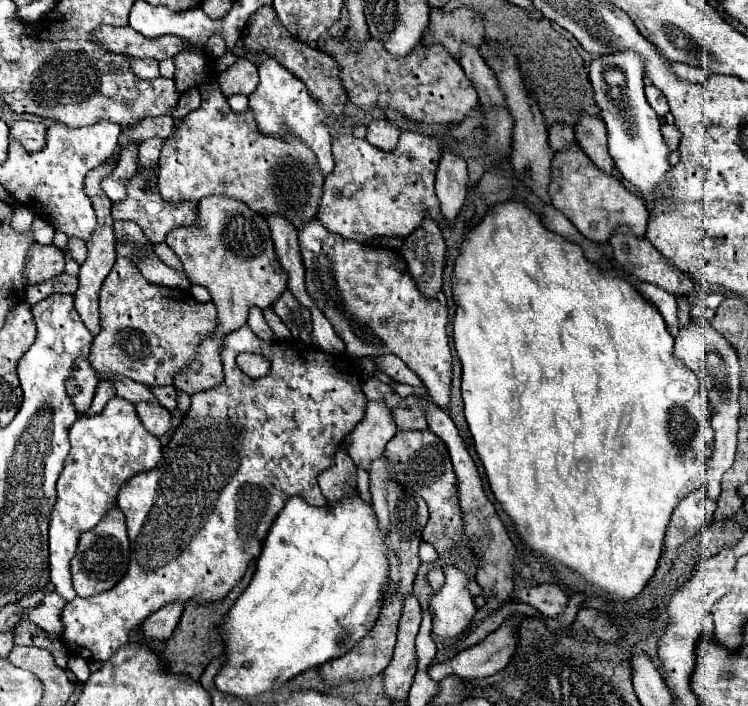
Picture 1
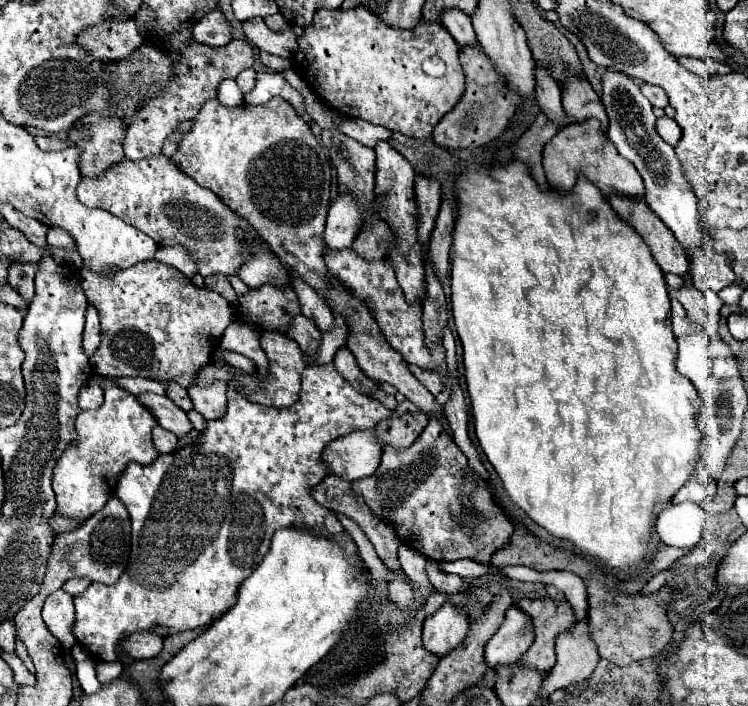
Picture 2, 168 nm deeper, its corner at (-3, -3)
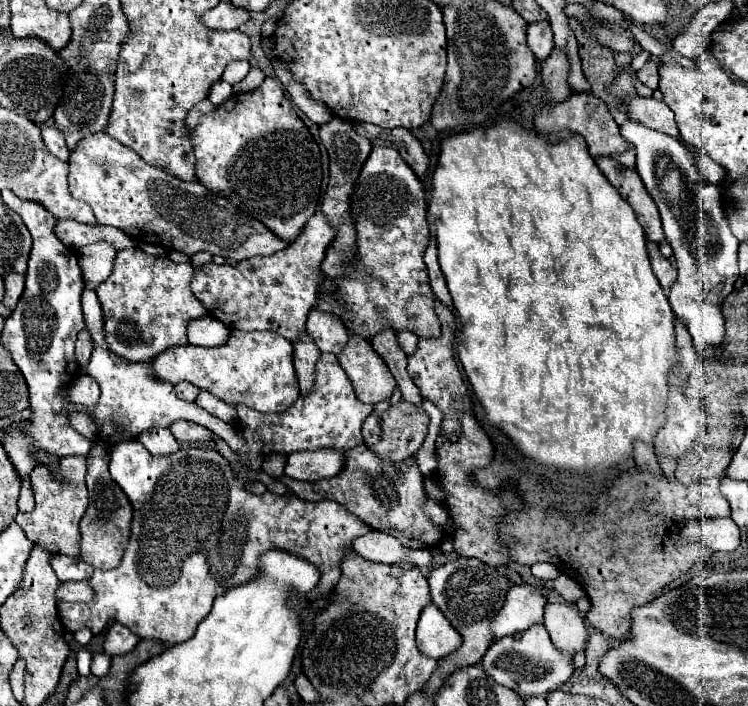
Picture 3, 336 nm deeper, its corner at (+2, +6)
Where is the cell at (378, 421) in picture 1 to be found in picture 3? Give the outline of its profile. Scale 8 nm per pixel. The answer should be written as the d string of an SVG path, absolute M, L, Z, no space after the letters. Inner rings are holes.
M319 449L291 453L285 463L285 475L299 481L319 481L335 477L343 467L343 451Z

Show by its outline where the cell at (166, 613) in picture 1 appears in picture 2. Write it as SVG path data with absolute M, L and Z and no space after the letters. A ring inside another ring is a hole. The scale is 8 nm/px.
M144 630L144 632L136 632L136 634L130 634L122 646L124 650L134 656L136 660L144 660L144 658L154 658L160 654L162 650L162 642L164 638L160 634L154 634L152 630Z

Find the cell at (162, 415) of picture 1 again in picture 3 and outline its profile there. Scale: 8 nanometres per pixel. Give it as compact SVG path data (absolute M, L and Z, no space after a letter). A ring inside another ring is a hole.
M161 427L159 429L149 429L149 431L143 431L137 439L153 455L171 455L171 453L179 451L179 443L171 435L169 429L161 429Z

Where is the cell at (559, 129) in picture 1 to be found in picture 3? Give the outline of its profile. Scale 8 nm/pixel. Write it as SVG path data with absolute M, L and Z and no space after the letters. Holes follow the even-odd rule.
M537 21L531 23L527 29L527 43L531 47L531 51L535 53L537 61L545 61L553 49L553 31L549 21Z

